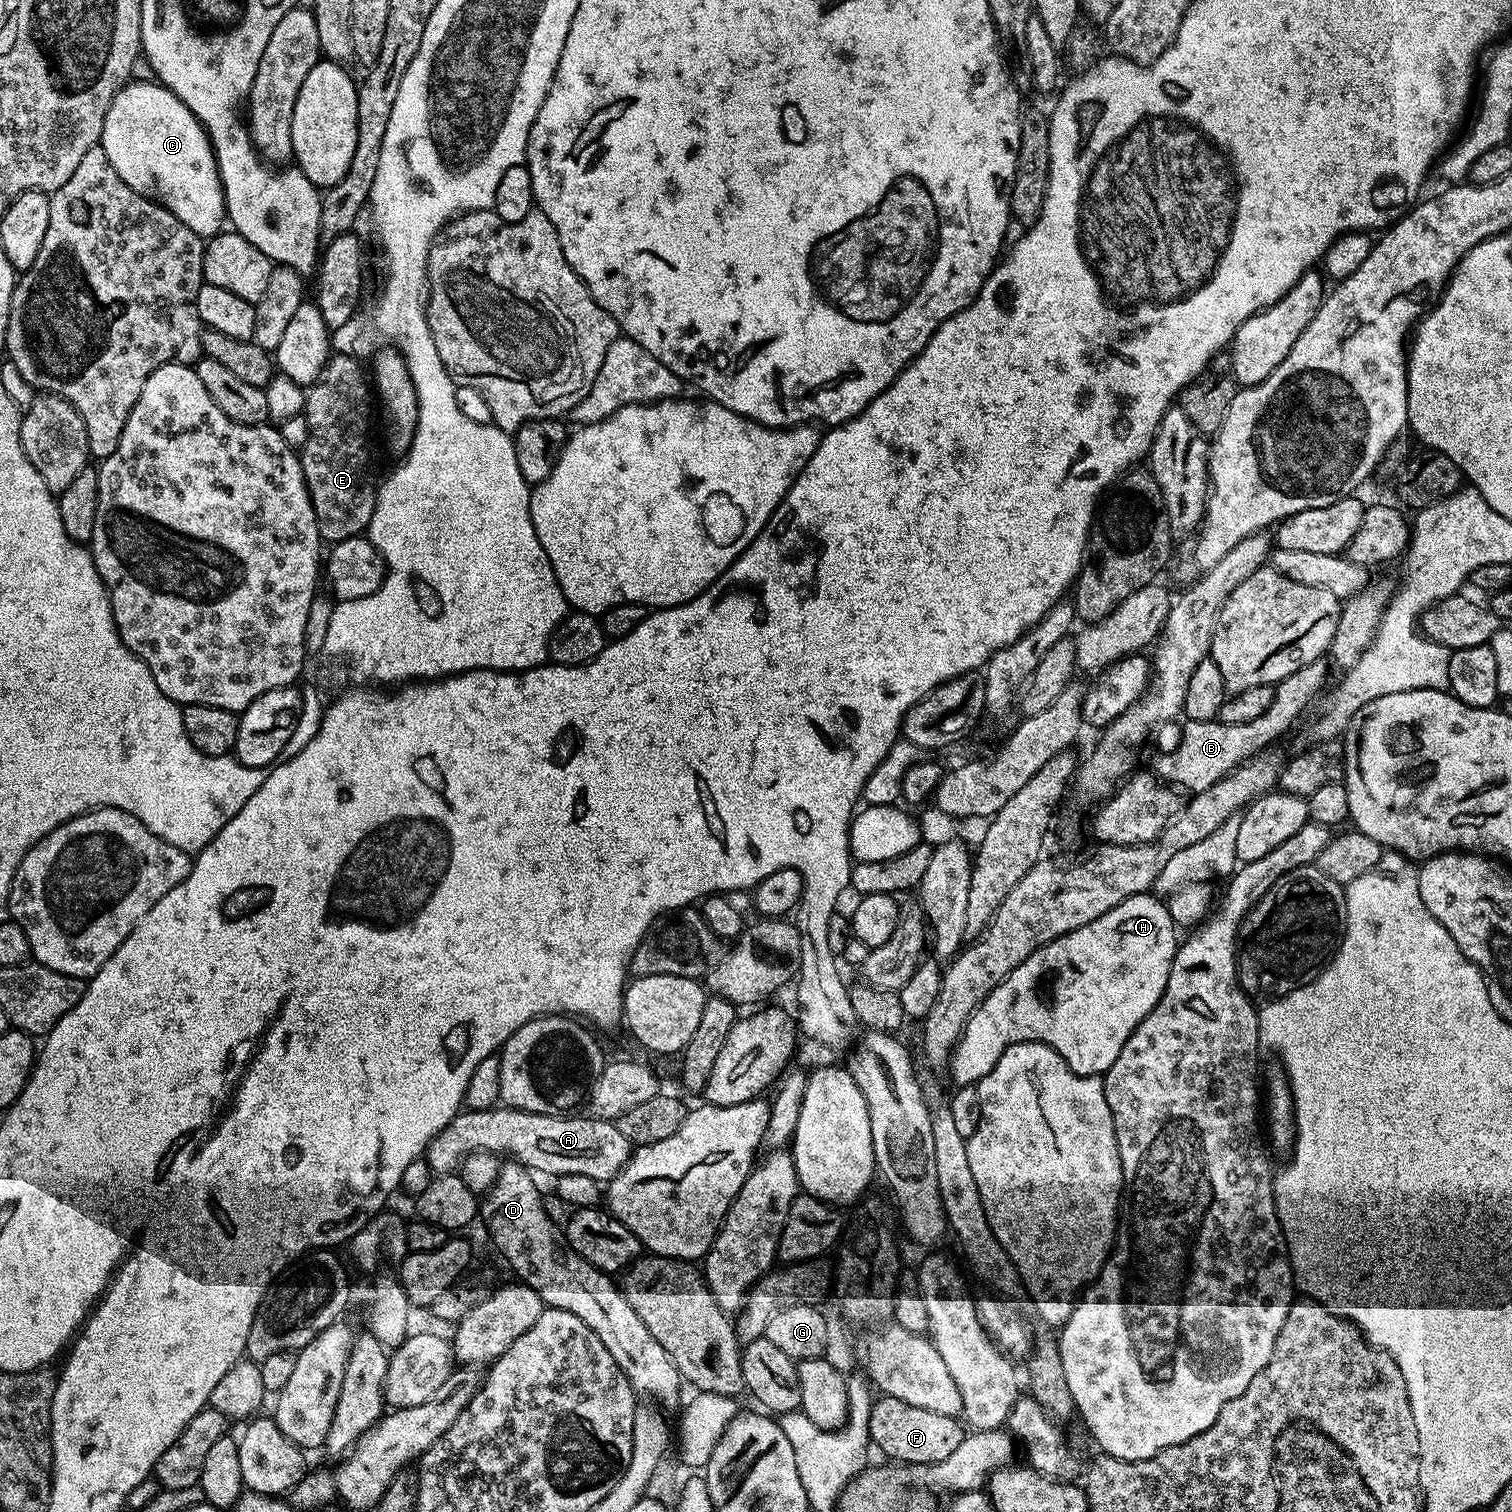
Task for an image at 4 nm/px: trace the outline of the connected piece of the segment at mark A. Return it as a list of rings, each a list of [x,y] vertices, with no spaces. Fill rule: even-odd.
[[[507,1106],[474,1110],[473,1112],[461,1110],[428,1144],[426,1159],[433,1173],[452,1174],[459,1169],[460,1163],[470,1154],[495,1152],[501,1158],[524,1165],[533,1173],[545,1172],[549,1178],[562,1174],[586,1174],[586,1178],[594,1178],[601,1182],[613,1180],[622,1165],[632,1157],[633,1144],[628,1141],[626,1134],[622,1134],[619,1123],[611,1120],[593,1120],[584,1114],[576,1115],[580,1114],[561,1114],[559,1116],[534,1114]]]

